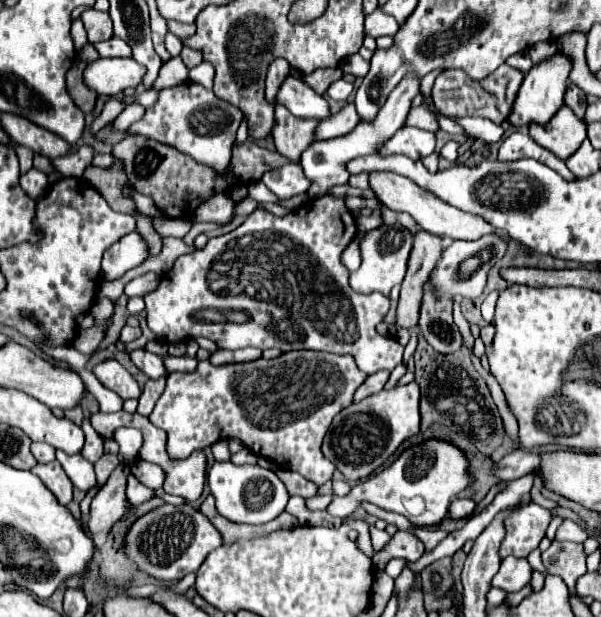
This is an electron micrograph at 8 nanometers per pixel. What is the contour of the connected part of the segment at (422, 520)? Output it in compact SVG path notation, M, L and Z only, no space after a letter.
M430 438L420 446L406 448L390 466L380 470L372 478L356 484L350 494L342 498L334 496L326 510L330 516L346 518L360 506L360 502L370 502L388 512L398 512L406 516L416 526L434 526L448 514L450 502L472 482L474 476L470 472L470 462L466 454L448 440Z

